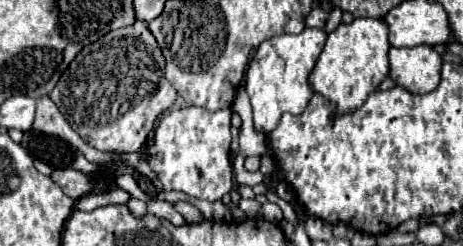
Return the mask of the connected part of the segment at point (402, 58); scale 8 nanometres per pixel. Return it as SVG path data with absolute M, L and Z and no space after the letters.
M430 45L390 49L390 77L412 93L430 93L440 83L442 57Z

